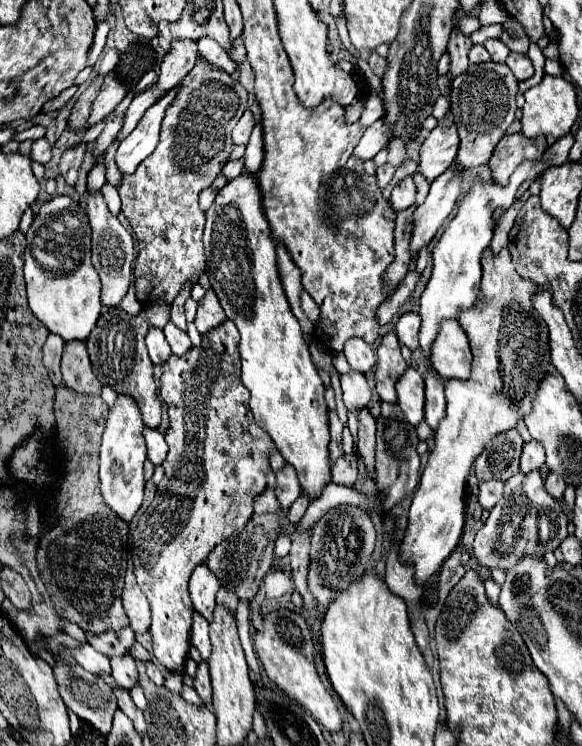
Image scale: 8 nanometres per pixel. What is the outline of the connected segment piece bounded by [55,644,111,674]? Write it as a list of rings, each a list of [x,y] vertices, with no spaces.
[[[83,644],[83,646],[75,648],[75,650],[59,648],[55,654],[69,654],[69,656],[73,656],[87,672],[111,674],[111,660],[109,660],[109,656],[103,656],[101,652],[91,648],[91,644]]]

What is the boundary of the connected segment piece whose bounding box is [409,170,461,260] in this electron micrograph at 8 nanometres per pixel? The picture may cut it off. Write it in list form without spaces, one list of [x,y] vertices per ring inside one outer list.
[[[447,170],[431,182],[427,200],[413,212],[413,232],[409,240],[411,260],[431,242],[445,218],[453,212],[457,198],[461,198],[461,170]]]

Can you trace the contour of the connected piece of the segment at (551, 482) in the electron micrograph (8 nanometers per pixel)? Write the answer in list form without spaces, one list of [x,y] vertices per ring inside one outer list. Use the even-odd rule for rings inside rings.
[[[549,474],[547,480],[545,480],[545,488],[555,500],[561,500],[563,498],[563,490],[565,490],[565,480],[561,476],[557,476],[557,474]]]

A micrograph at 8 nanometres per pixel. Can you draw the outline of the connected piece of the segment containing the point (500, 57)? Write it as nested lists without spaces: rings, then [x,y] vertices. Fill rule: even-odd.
[[[497,38],[487,40],[483,46],[485,46],[487,52],[491,54],[491,60],[493,60],[493,62],[505,62],[507,56],[509,56],[509,48],[507,48],[501,40],[497,40]]]

